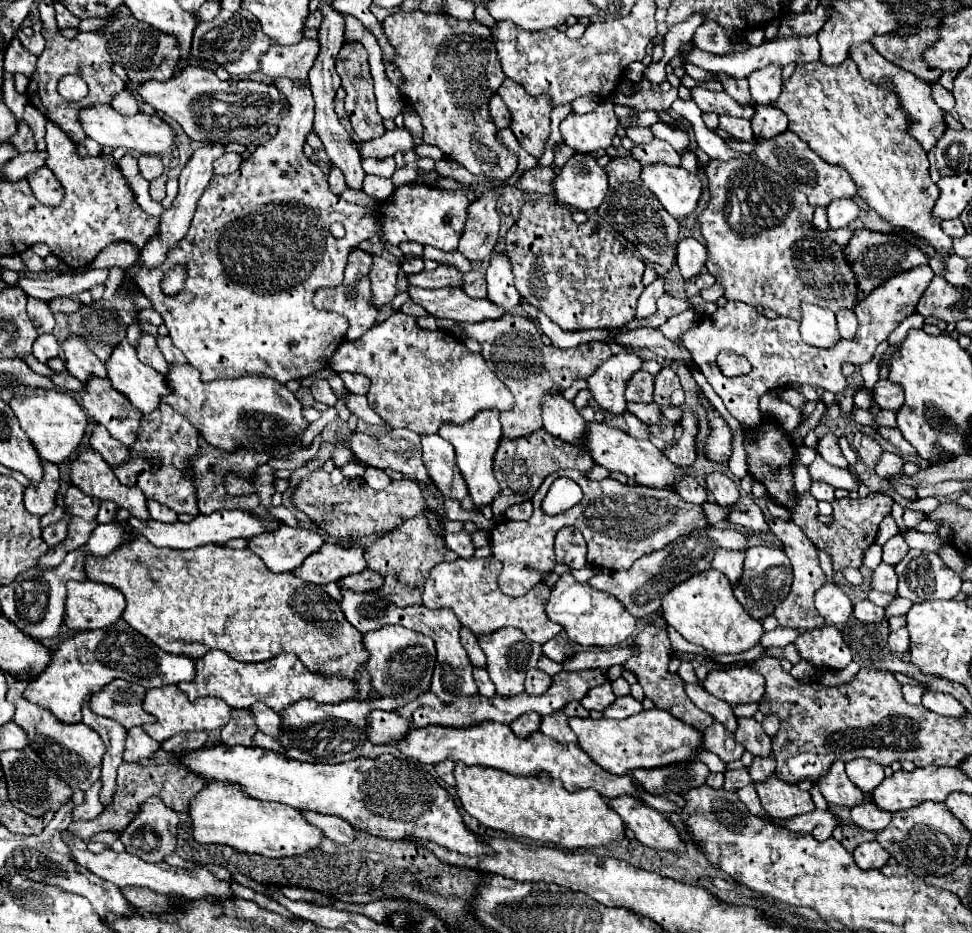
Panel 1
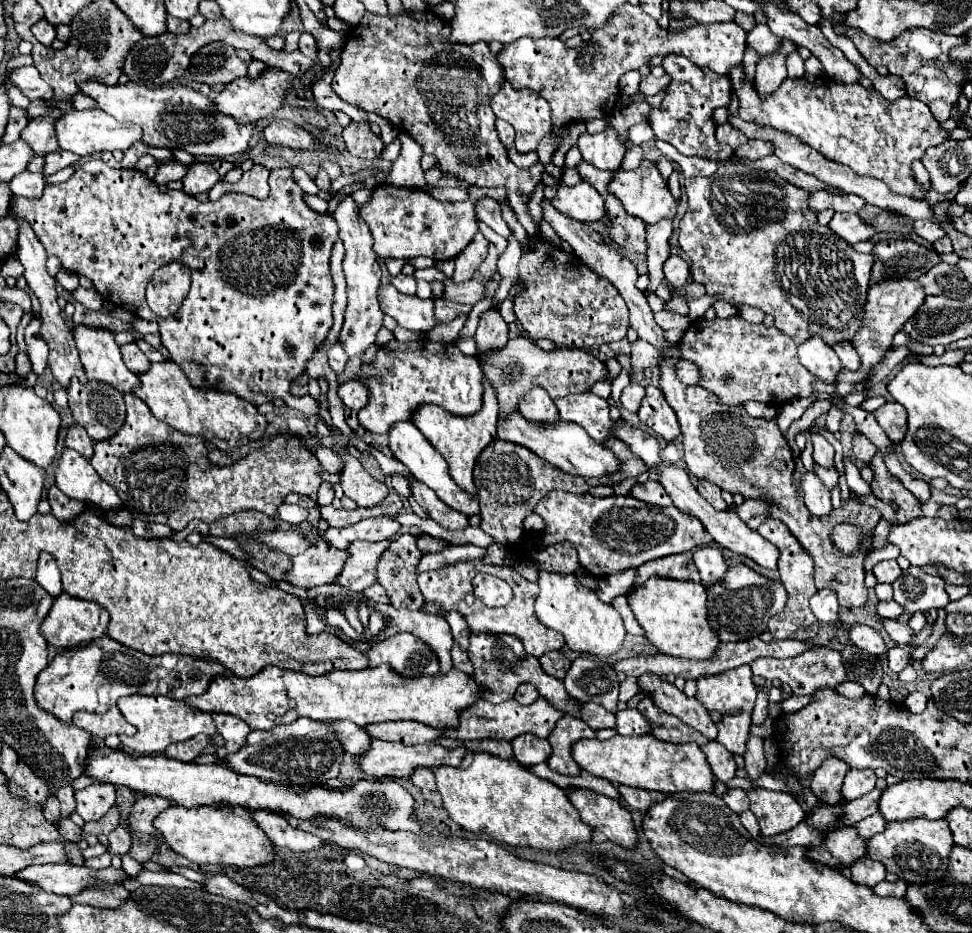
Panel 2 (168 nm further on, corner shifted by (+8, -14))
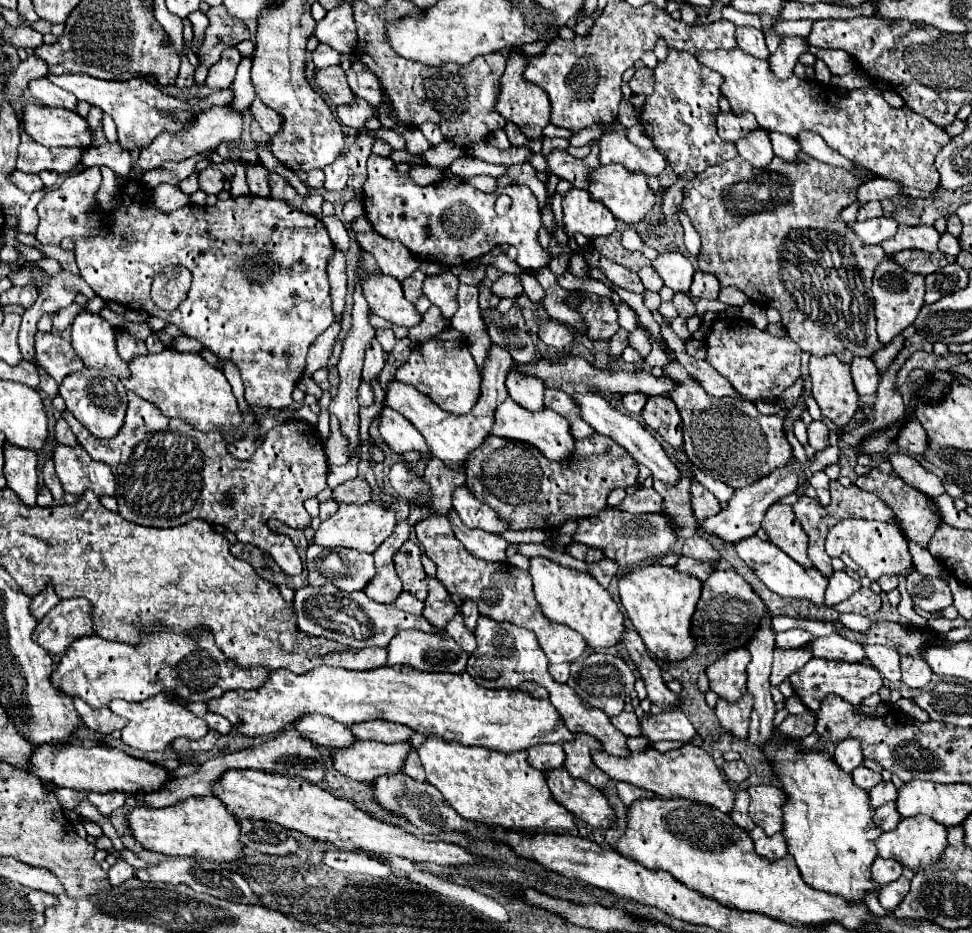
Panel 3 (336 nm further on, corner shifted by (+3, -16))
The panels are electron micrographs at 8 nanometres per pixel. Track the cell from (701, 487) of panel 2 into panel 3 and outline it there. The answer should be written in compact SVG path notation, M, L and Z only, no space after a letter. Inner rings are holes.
M692 482L690 492L692 492L692 510L696 520L704 520L706 516L714 516L722 510L718 498L710 490L706 490L700 482Z

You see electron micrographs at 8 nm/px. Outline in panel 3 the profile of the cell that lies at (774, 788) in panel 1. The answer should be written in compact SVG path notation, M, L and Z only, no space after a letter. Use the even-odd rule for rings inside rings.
M750 786L750 818L754 824L760 824L768 836L782 832L784 816L782 806L788 796L782 788L776 786Z

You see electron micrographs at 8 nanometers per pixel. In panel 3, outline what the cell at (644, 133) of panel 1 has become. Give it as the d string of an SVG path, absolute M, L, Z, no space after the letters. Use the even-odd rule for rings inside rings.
M610 164L610 166L600 166L596 172L590 174L590 188L588 188L590 196L594 200L602 200L604 206L620 220L624 220L626 224L638 224L646 218L646 214L654 208L656 204L656 194L652 192L652 188L646 182L646 176L642 176L640 172L628 172L618 164Z

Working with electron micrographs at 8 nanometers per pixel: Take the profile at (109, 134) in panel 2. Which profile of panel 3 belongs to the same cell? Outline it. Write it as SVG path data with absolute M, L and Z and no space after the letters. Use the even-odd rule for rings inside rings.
M28 104L22 114L24 130L46 148L90 148L94 144L94 130L88 128L86 118L66 108L46 108Z

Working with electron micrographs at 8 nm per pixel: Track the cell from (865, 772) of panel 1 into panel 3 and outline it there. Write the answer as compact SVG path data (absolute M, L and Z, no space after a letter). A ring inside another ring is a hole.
M864 764L862 766L858 766L854 772L852 772L852 778L854 778L854 784L858 786L858 788L862 788L862 790L870 790L870 788L874 788L880 780L882 780L882 776L880 774L876 774L876 772L872 772L872 770L868 770Z

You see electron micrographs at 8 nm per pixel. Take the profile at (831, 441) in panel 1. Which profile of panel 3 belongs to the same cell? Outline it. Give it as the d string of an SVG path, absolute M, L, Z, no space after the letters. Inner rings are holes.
M812 422L808 426L808 442L814 450L828 448L828 428L824 426L824 422Z

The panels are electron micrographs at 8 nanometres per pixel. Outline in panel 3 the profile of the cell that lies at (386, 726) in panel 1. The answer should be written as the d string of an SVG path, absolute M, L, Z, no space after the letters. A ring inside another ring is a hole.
M322 714L306 716L306 720L298 720L298 724L294 724L294 726L302 732L302 736L310 738L318 746L350 748L356 742L356 736L352 734L350 726L338 724Z

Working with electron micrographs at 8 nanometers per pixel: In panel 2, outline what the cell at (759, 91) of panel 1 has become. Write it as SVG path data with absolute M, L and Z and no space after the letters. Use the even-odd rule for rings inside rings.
M771 54L759 60L755 72L755 88L761 96L767 96L773 90L777 90L785 78L787 78L787 68L785 68L785 58L781 58L781 54Z

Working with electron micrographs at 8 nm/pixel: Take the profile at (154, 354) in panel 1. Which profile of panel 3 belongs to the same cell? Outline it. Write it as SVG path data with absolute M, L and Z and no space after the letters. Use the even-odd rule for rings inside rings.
M118 332L116 348L118 348L118 352L120 352L122 360L130 362L130 360L134 360L136 356L146 354L146 350L144 350L144 348L140 348L140 346L144 346L144 342L142 342L142 340L136 340L136 338L132 338L132 336L126 336L126 334Z

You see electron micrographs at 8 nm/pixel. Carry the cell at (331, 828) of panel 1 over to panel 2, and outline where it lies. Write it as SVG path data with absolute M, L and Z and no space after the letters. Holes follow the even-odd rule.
M255 810L253 818L255 818L257 826L261 826L261 830L265 830L265 834L273 842L273 846L289 848L291 852L309 852L309 850L317 850L325 844L325 842L321 842L321 838L289 826L289 822L283 816L277 816L269 810Z

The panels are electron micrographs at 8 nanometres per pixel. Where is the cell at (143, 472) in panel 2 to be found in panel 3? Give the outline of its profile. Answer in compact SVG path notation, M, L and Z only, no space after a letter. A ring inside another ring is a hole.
M128 392L128 410L126 422L122 430L112 440L98 440L92 436L68 410L64 412L64 420L70 424L72 432L78 436L80 446L98 462L104 462L112 468L116 476L116 500L118 514L134 524L152 526L152 528L170 528L186 524L194 518L202 518L210 524L220 524L230 530L240 542L250 542L262 552L266 552L288 576L296 576L302 572L302 560L298 556L292 540L281 534L276 534L266 526L266 520L274 518L292 528L308 526L310 516L304 510L304 500L316 496L326 488L328 464L324 462L322 438L320 434L306 422L290 420L286 424L274 426L266 440L256 448L256 454L248 460L236 460L226 450L226 442L218 430L214 432L198 432L184 424L182 420L166 418L154 404L142 400L134 392Z

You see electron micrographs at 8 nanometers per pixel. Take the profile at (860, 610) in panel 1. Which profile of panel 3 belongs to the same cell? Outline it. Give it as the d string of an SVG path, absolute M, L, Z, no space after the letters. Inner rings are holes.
M864 646L866 650L866 658L870 660L870 664L890 682L898 682L900 680L900 656L894 648L888 646Z

